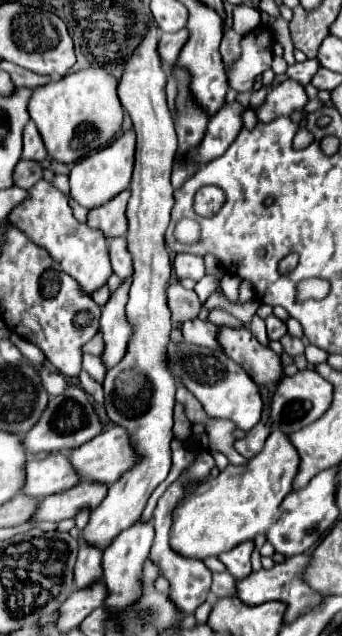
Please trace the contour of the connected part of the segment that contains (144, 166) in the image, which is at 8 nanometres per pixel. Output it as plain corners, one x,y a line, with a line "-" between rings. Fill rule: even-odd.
154,19
146,21
146,33
140,45
126,61
124,75
118,85
118,97
128,111
136,133
136,163
130,183
130,201
126,207
128,219
128,253
132,255
134,273
130,285
130,299
126,315
132,323
132,337
124,359
106,373
104,407
114,425
128,431
130,445
138,457
136,465
122,473
118,481
108,485
104,501
92,511
82,535
88,543
108,547
110,541
126,527
136,523
146,507
152,491
166,479
170,471
170,439
172,439
172,409
174,409
174,377
166,365
166,347
172,331
170,307
166,301
166,289
170,285
172,261
166,251
164,233
170,223
170,209
174,205
170,171
176,153
176,131
172,125
172,111
166,97
168,73
162,67
158,53
158,27

